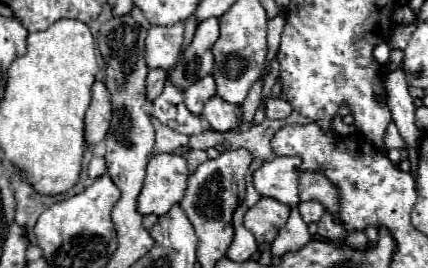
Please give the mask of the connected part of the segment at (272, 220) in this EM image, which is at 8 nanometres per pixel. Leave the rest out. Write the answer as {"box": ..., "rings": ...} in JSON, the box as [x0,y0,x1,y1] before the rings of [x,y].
{"box":[244,197,290,243],"rings":[[[262,197],[252,209],[248,209],[244,217],[244,227],[256,237],[258,243],[264,243],[264,241],[270,243],[276,237],[278,227],[286,223],[288,215],[290,215],[290,209],[286,205],[270,197]]]}

